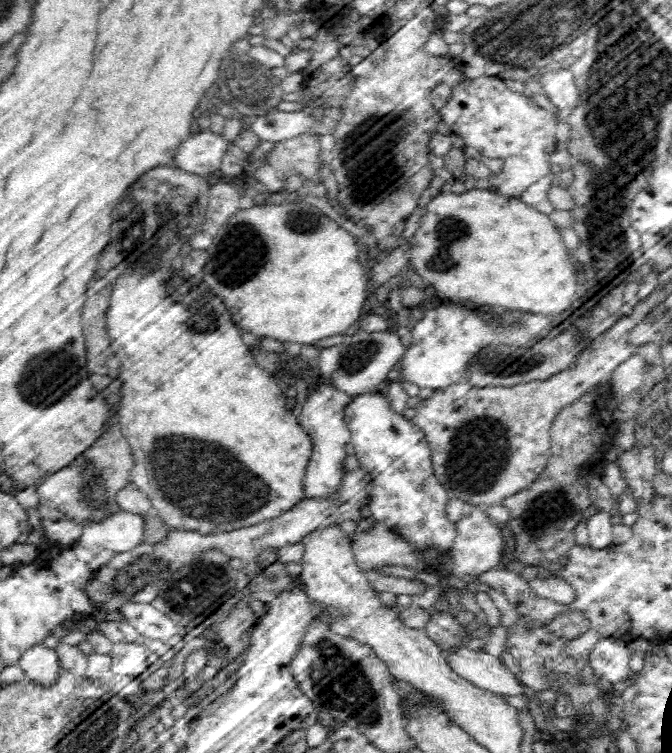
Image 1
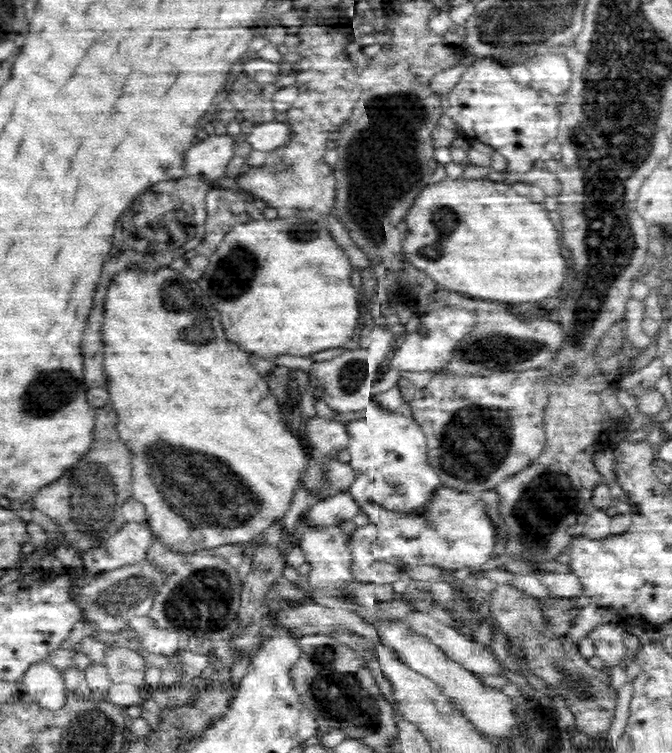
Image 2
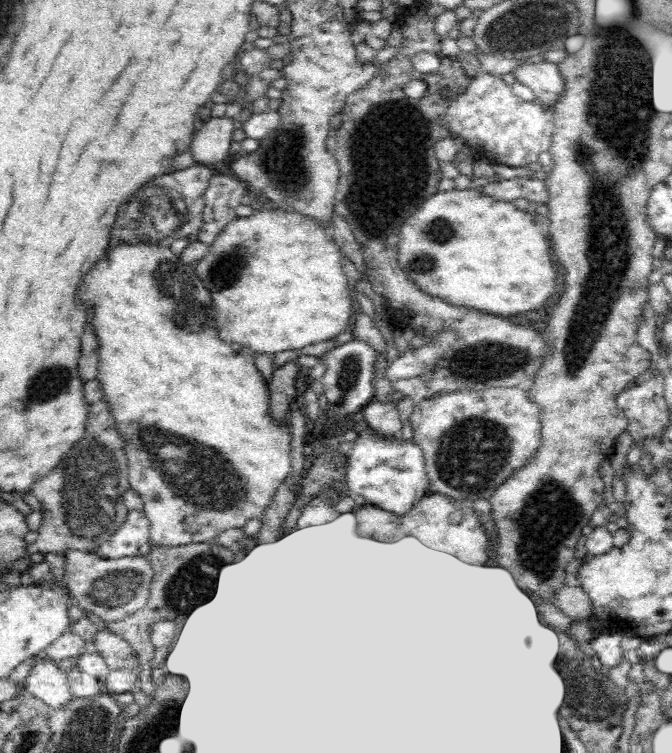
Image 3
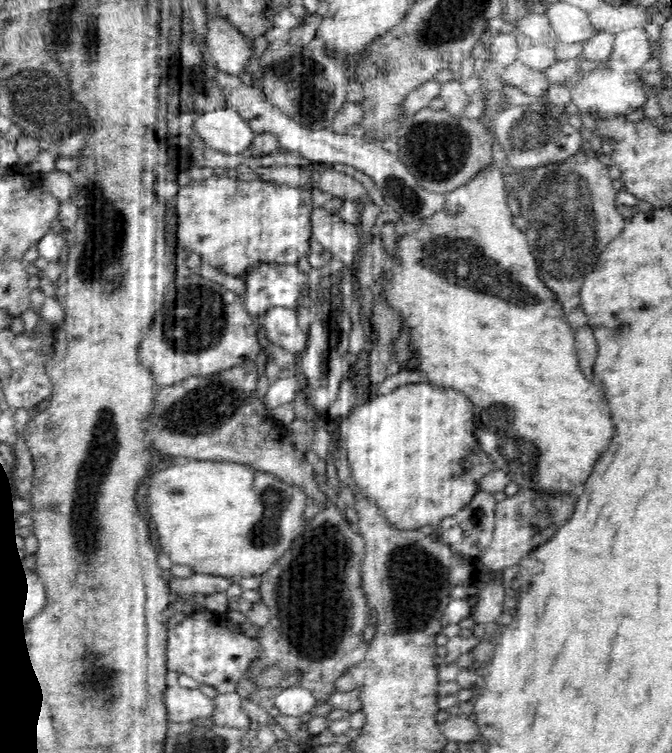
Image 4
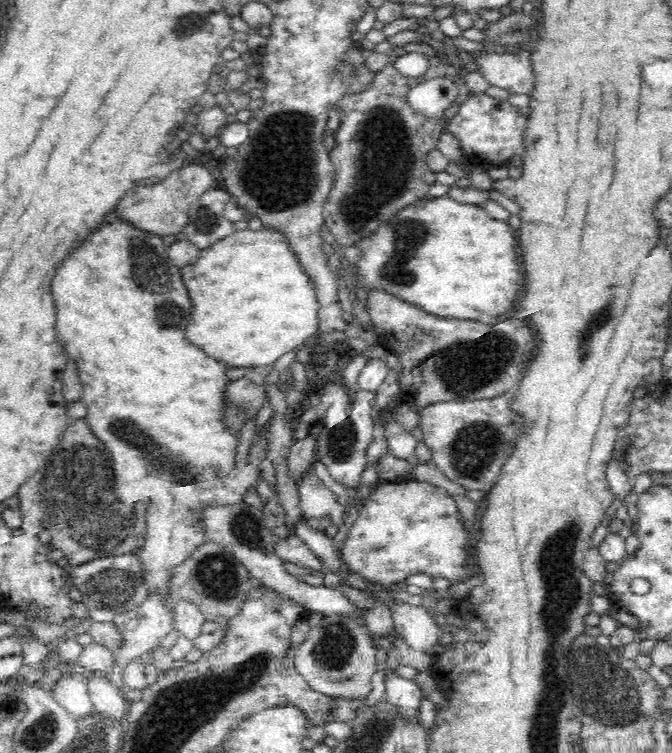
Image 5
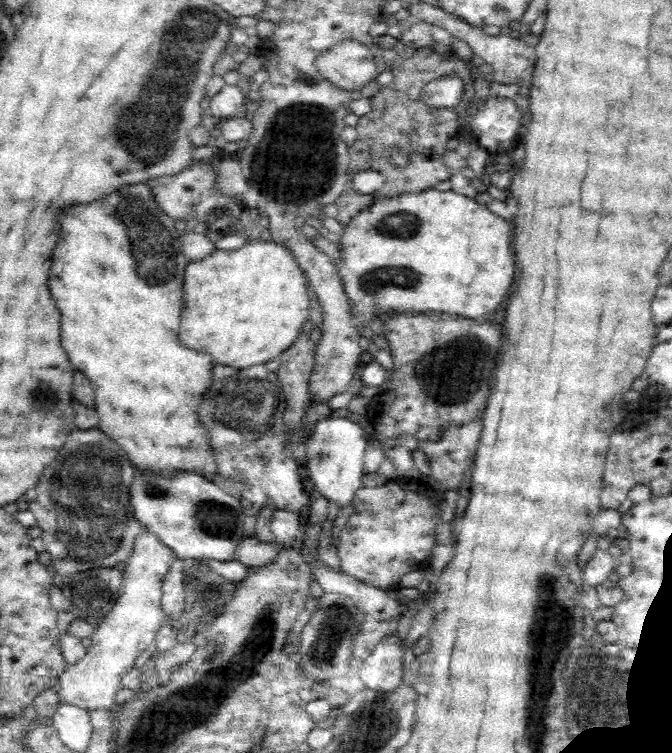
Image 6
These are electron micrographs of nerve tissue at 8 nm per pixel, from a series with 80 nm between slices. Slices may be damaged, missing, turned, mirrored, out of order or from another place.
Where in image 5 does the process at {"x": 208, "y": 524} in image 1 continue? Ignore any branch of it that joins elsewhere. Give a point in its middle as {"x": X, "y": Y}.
{"x": 157, "y": 403}

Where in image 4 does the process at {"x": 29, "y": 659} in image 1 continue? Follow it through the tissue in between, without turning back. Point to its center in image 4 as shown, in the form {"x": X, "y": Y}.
{"x": 570, "y": 24}

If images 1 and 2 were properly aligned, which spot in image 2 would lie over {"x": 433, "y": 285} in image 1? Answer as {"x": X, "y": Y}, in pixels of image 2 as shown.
{"x": 432, "y": 274}

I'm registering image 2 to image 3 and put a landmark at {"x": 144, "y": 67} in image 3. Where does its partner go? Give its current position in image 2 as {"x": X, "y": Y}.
{"x": 145, "y": 78}

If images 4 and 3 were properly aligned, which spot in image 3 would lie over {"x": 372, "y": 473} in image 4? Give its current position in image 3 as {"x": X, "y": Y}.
{"x": 314, "y": 276}

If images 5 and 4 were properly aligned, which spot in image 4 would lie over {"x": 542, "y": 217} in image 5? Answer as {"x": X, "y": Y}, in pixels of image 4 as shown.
{"x": 144, "y": 571}

